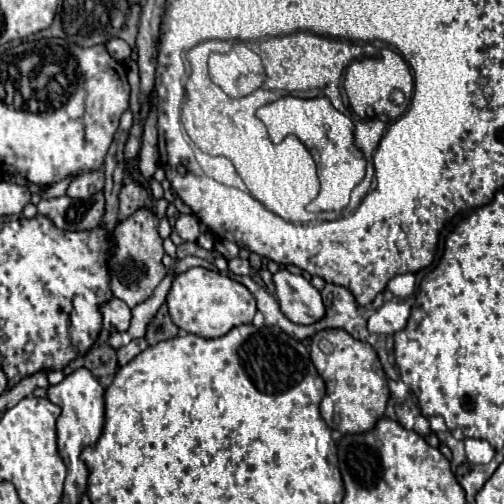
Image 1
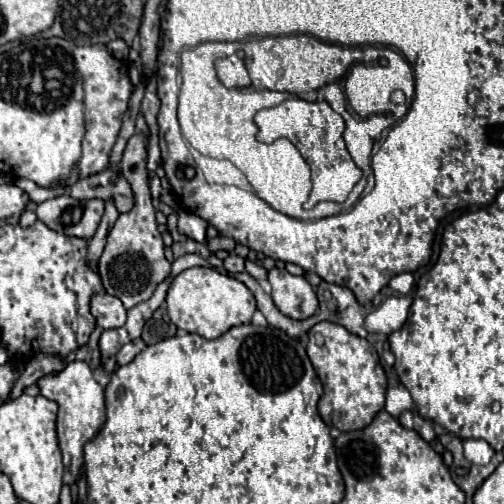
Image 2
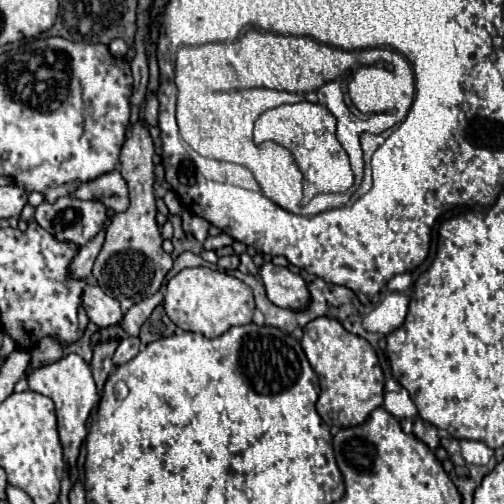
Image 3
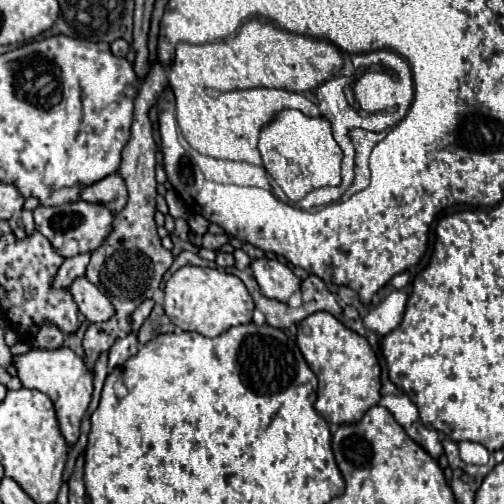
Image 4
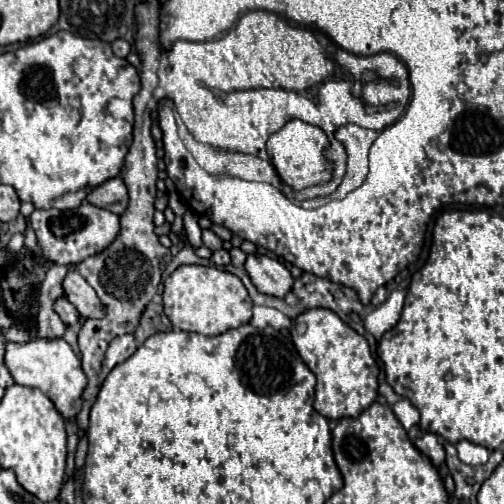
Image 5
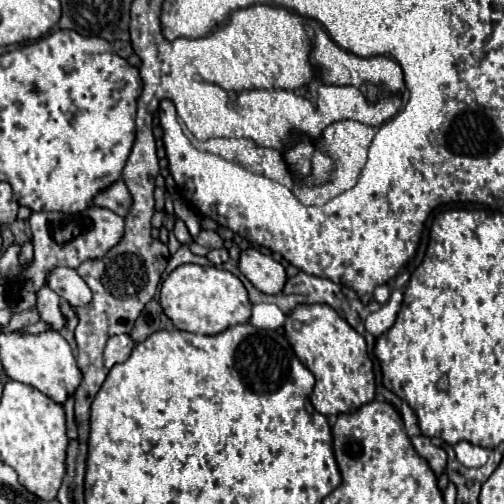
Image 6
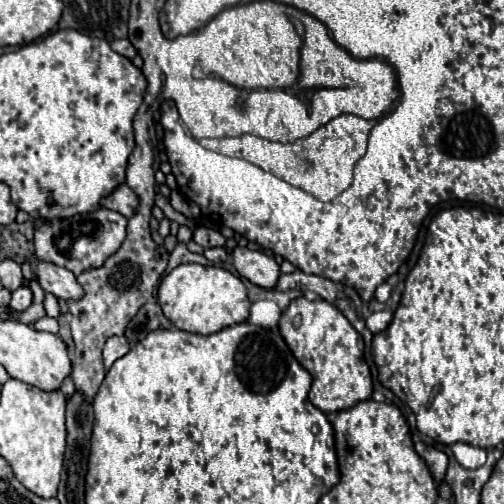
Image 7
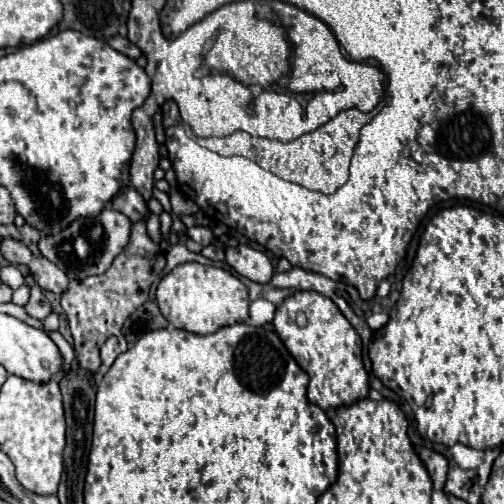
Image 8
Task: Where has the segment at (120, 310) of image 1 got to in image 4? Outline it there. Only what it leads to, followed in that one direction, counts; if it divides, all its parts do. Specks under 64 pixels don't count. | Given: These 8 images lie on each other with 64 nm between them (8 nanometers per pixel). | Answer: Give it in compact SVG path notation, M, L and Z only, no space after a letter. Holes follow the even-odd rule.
M78 278L70 284L70 290L74 294L74 300L80 308L80 312L90 320L90 322L106 322L114 316L114 306L112 302L92 284L88 278Z

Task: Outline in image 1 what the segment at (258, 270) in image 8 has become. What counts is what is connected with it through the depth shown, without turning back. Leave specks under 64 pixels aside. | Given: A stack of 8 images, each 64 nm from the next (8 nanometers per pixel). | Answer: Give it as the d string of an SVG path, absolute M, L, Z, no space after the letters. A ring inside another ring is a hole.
M280 270L274 274L280 310L294 324L314 324L326 316L320 292L304 276Z

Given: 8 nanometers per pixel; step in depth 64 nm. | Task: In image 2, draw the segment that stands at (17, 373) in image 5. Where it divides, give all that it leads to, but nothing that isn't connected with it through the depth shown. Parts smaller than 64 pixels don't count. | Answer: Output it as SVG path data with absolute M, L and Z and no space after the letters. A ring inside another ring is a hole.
M70 362L62 372L58 372L58 376L48 374L40 378L38 386L44 398L54 400L60 406L58 408L58 444L64 456L64 484L74 486L82 478L82 464L84 464L82 448L100 432L106 418L104 388L94 380L94 374L86 362Z

